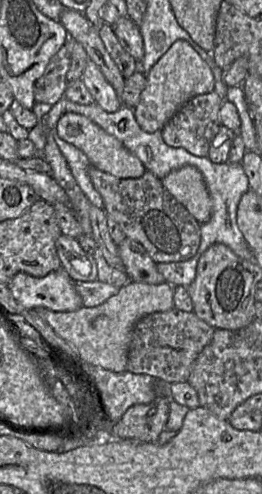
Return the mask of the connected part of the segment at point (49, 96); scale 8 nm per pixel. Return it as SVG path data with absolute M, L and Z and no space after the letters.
M67 41L49 61L43 75L35 82L35 102L54 105L64 97L66 74L71 63L72 41Z

